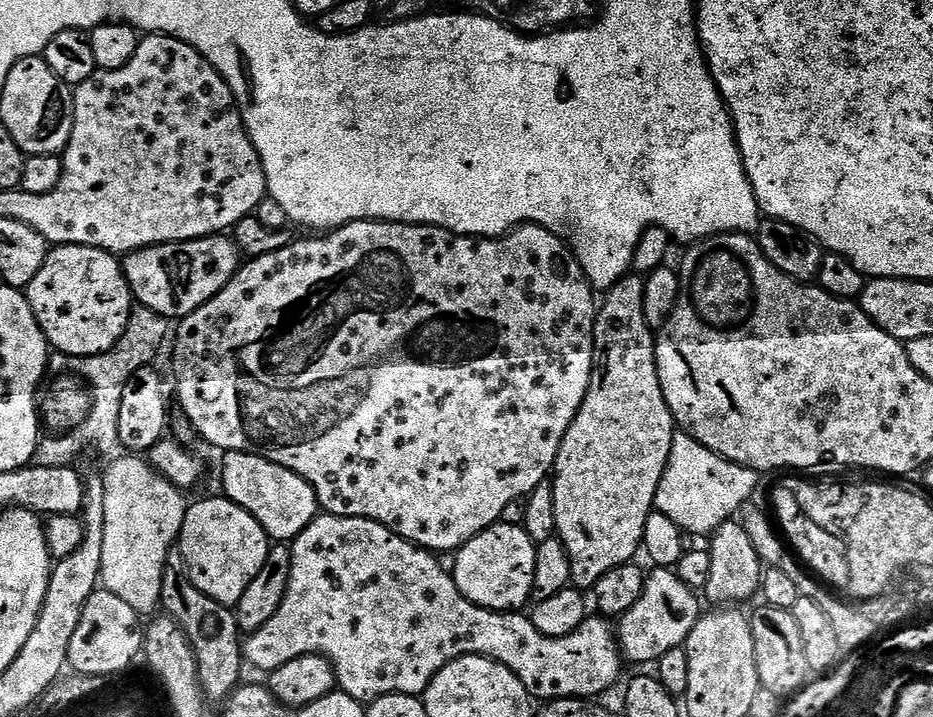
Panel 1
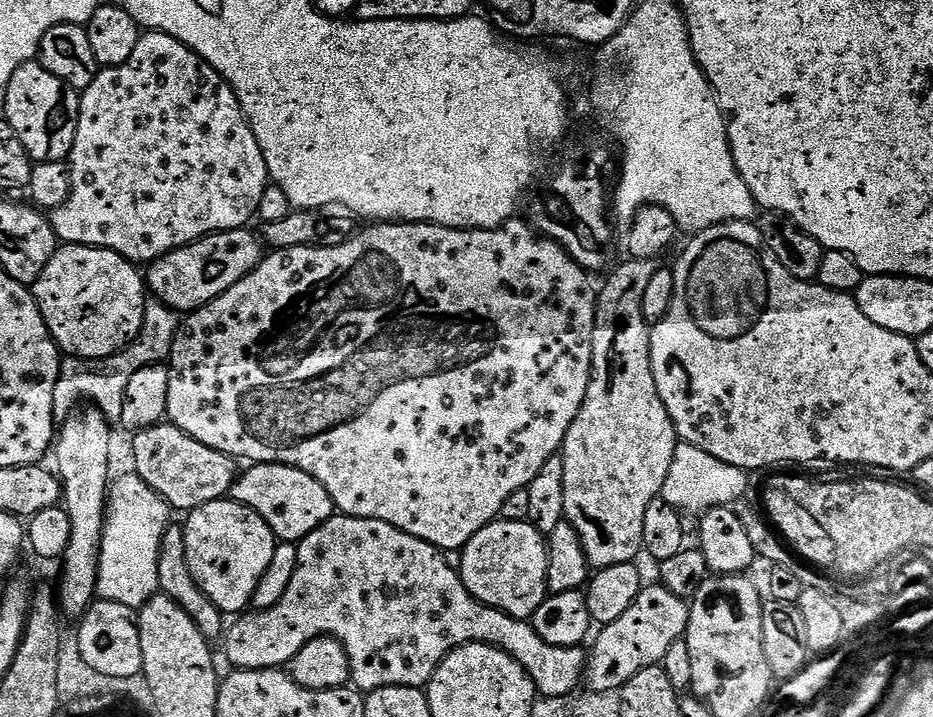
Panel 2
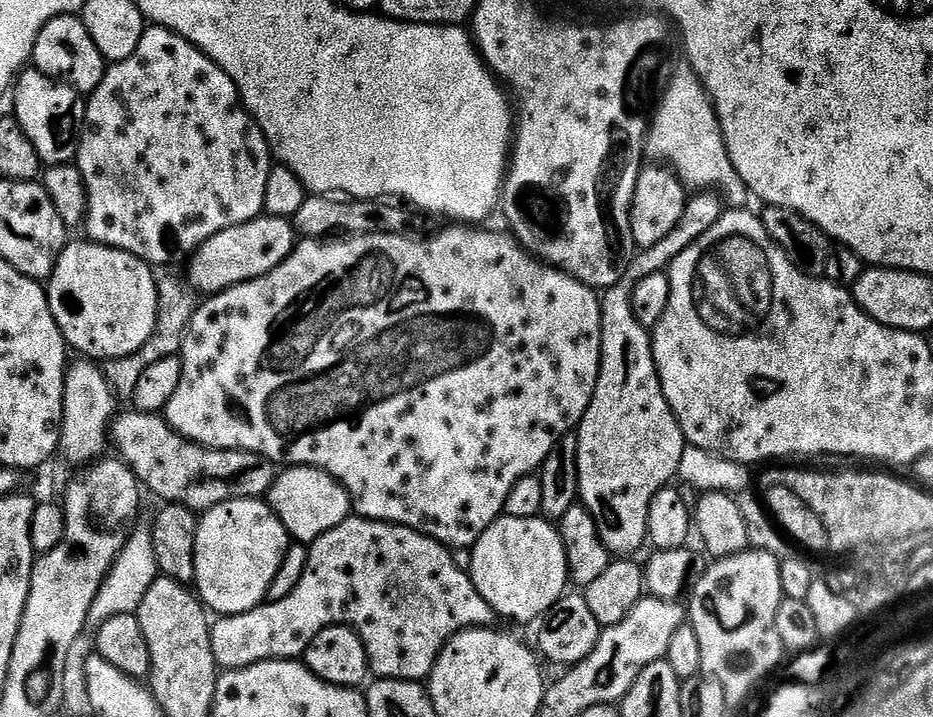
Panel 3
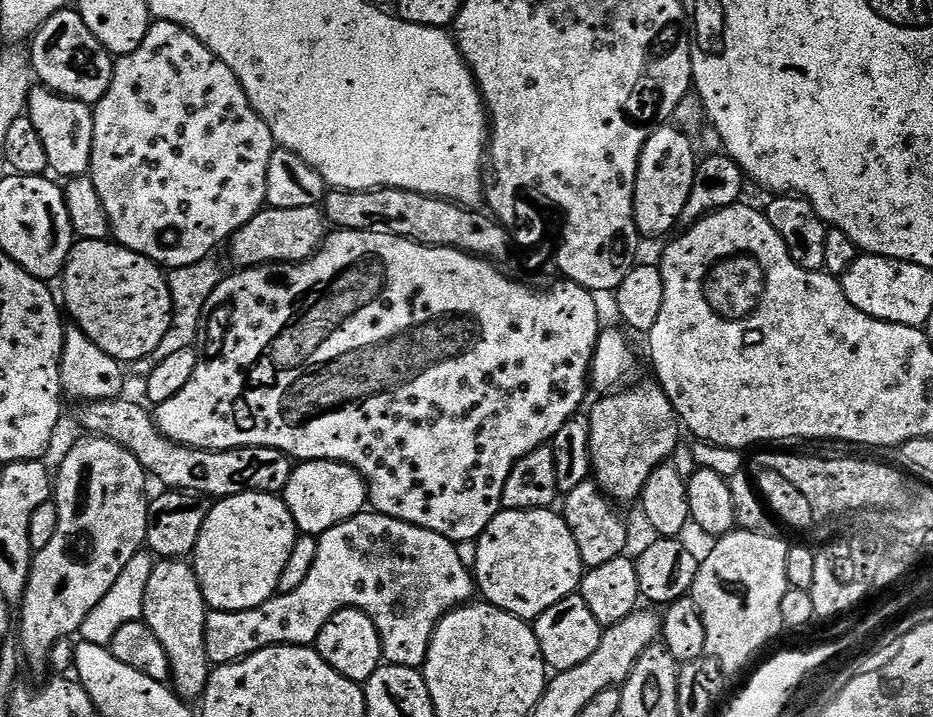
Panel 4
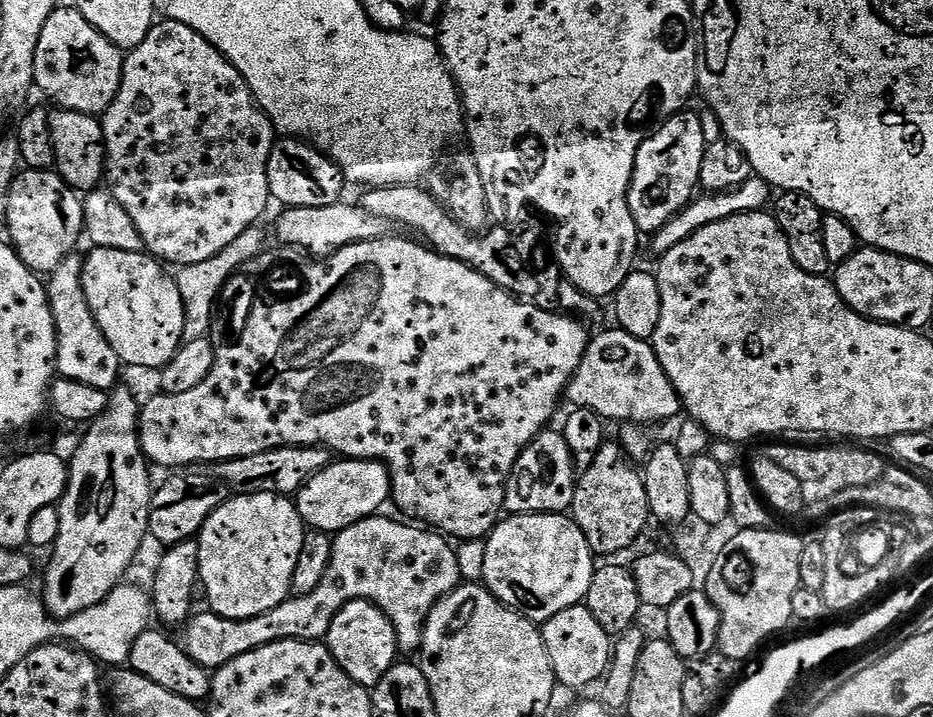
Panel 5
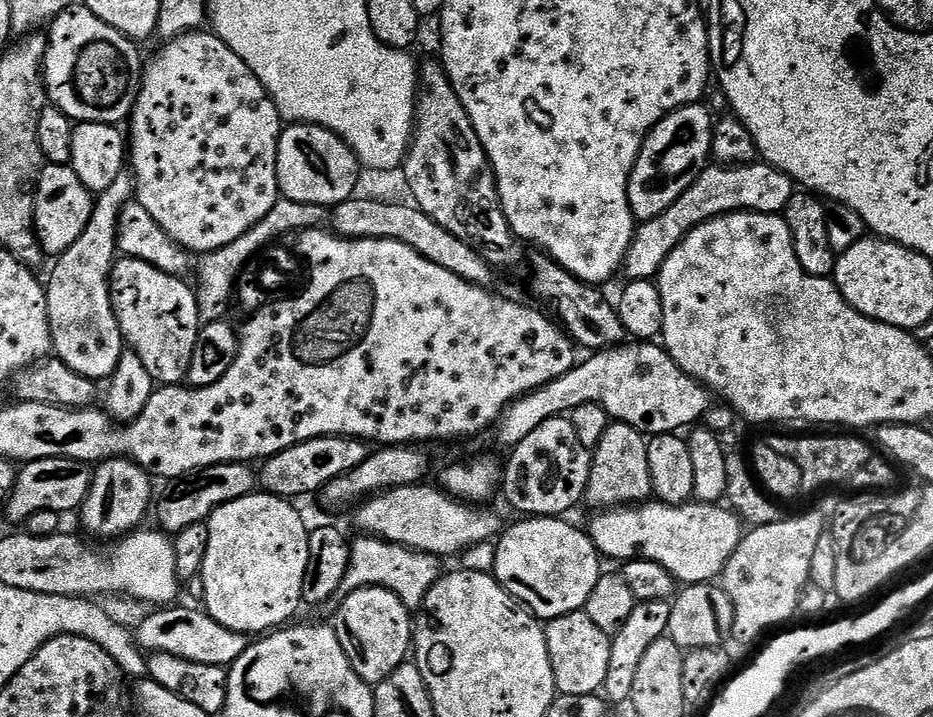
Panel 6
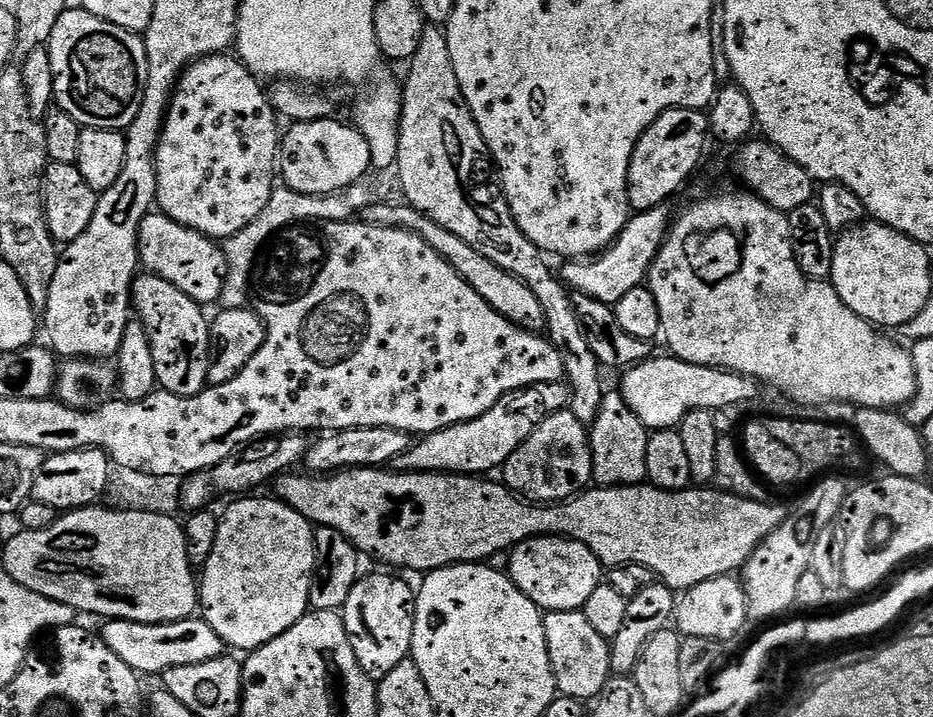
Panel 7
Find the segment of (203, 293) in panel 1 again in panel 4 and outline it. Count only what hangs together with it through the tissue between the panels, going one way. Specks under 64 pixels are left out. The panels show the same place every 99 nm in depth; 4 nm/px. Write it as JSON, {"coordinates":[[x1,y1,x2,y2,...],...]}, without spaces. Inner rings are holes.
{"coordinates":[[265,207,253,220,233,234,230,247,240,266,287,266,311,260,320,251,330,228,319,207,278,210]]}

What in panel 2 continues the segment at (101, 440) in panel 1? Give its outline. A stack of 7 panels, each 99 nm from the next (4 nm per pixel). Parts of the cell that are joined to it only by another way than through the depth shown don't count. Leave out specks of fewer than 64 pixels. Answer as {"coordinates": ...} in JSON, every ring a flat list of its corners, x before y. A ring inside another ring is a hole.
{"coordinates":[[152,298,144,306,144,328,127,348,101,360,65,359,58,382,54,386,54,414,57,421,67,420,69,414,81,407,80,399,84,399,84,402,91,402,99,408,109,421,119,422,122,418,122,402,126,402,126,386,130,386,130,378,134,378,138,370,151,364,164,364,171,357,176,333,179,332,181,323,181,313,175,312,162,301]]}

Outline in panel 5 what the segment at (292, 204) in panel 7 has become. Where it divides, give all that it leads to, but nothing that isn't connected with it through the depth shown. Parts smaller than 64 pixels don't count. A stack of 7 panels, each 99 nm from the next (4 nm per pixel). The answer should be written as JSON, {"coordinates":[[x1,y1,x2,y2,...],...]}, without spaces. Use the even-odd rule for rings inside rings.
{"coordinates":[[253,226,245,230,226,250,214,254,214,258,206,258,206,262,194,262,183,265,175,273,178,294,182,294,186,326,184,327,185,341,202,339,212,331,214,317,218,312,218,301,221,299,224,286,248,263,265,251,263,227]]}

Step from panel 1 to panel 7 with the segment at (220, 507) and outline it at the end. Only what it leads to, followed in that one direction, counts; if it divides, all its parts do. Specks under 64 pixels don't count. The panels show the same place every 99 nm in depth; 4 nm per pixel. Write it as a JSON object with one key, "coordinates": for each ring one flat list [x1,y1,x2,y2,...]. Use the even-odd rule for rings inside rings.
{"coordinates":[[256,494,251,498,236,498,229,503,232,505,220,516,214,554,210,554,205,562,198,584,199,615,229,649,241,648,244,654,266,646,266,642,278,638,278,634,286,634,286,630,301,620,310,608,308,599,316,553,313,525,283,499,271,499,263,500,260,494]]}

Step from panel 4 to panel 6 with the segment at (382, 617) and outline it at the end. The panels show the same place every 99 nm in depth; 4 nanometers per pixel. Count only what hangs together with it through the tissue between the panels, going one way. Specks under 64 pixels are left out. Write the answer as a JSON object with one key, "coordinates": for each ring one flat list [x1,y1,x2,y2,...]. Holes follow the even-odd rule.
{"coordinates":[[367,534,353,539,350,550,350,566,346,570,346,578,342,578,340,592,347,594,359,588,385,588,402,600,410,610,418,610,424,605,426,594,440,581,441,561,428,552,416,552,401,544,392,544,381,540,379,536],[164,606,153,616,148,616,137,628,134,628,136,643,145,653,165,652,174,654,183,660,209,664,219,668,231,666,239,656,248,648,249,637,242,632,235,632,222,622,214,622,208,613,196,608,176,608,177,606]]}

